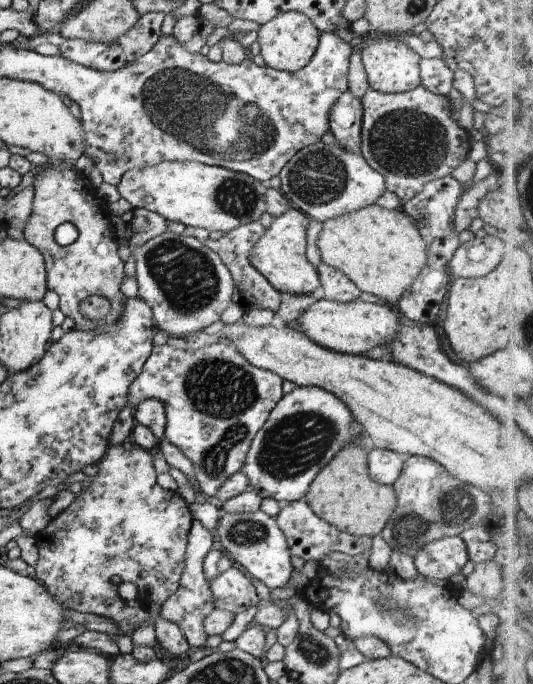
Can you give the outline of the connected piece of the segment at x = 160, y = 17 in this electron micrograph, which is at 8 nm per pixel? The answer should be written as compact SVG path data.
M162 12L142 15L124 36L120 36L118 40L114 40L110 44L90 42L90 40L65 39L59 47L60 52L62 52L61 56L66 58L66 60L70 60L70 62L76 62L76 64L98 70L98 72L116 72L124 66L132 64L136 58L144 56L144 54L154 48L154 44L162 36L164 18L165 16Z

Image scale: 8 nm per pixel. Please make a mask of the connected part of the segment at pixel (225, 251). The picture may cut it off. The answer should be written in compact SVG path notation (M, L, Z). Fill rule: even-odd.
M250 222L242 224L230 233L223 234L220 240L212 241L207 238L205 246L210 248L224 262L230 272L234 284L234 296L231 300L239 304L244 311L250 311L254 308L264 308L277 311L280 308L282 293L270 285L270 282L252 266L250 263L250 252L254 244L260 240L264 234L265 227L259 222Z

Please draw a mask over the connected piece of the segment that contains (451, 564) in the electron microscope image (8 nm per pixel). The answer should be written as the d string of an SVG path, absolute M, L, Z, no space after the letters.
M460 535L426 544L414 557L419 574L432 580L446 580L461 574L469 561L467 547Z

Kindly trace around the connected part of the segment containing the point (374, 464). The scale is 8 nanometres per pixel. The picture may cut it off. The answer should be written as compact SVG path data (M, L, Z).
M371 448L367 455L369 478L382 485L394 485L403 470L403 462L397 453L387 449Z

